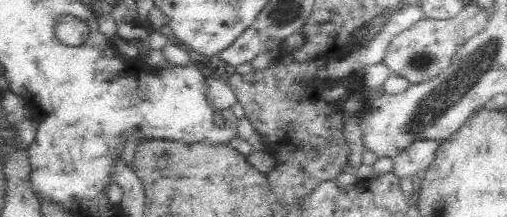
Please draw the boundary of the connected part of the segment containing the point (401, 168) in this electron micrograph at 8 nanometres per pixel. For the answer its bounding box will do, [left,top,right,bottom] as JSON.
[393,138,439,177]

